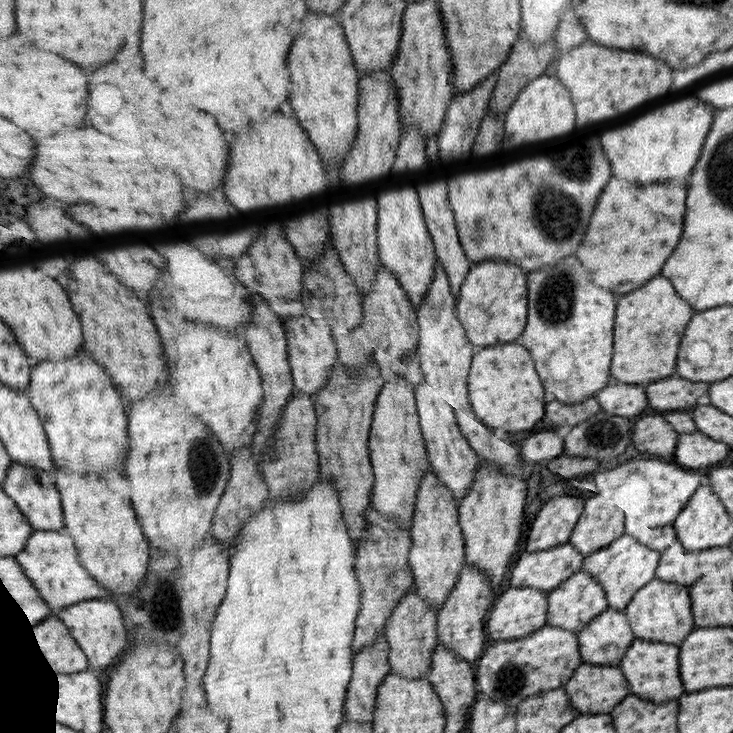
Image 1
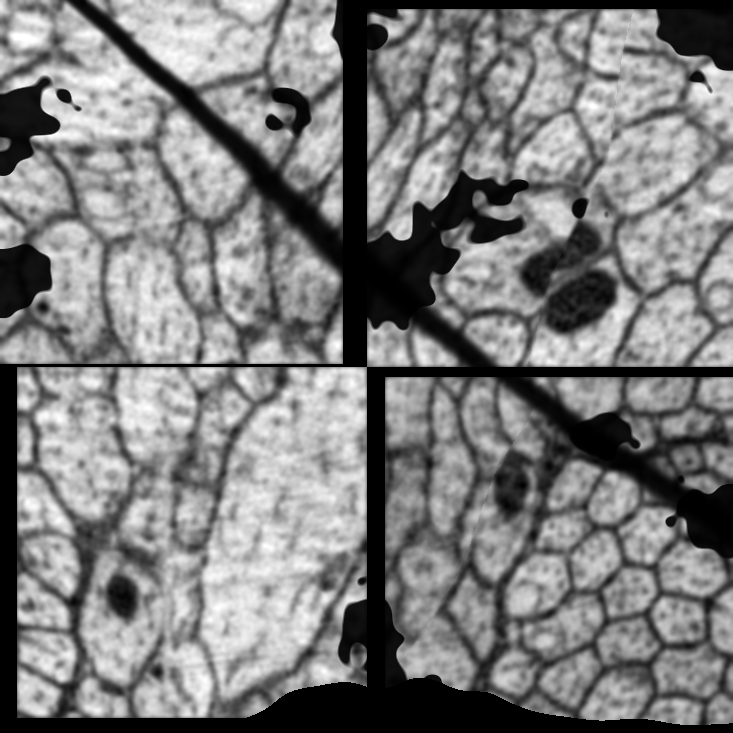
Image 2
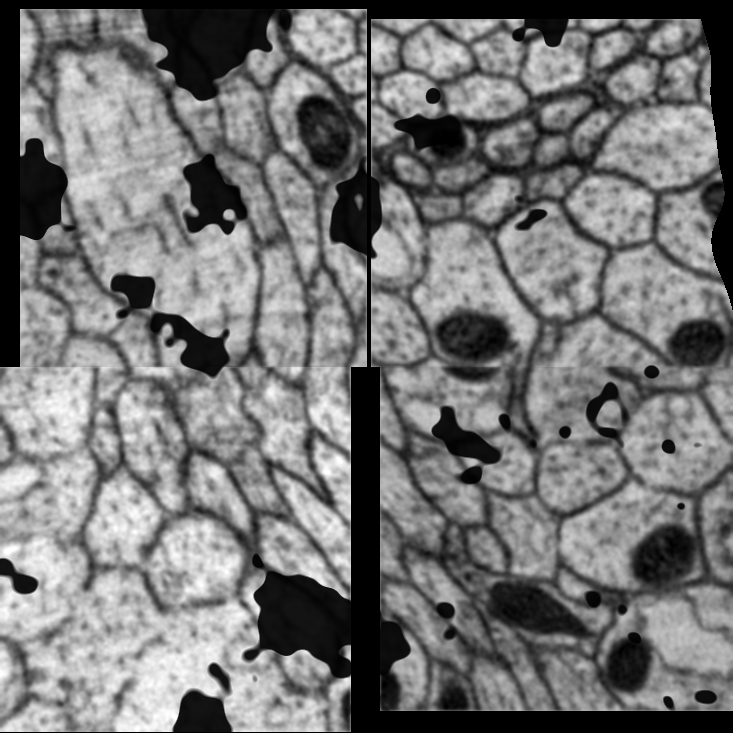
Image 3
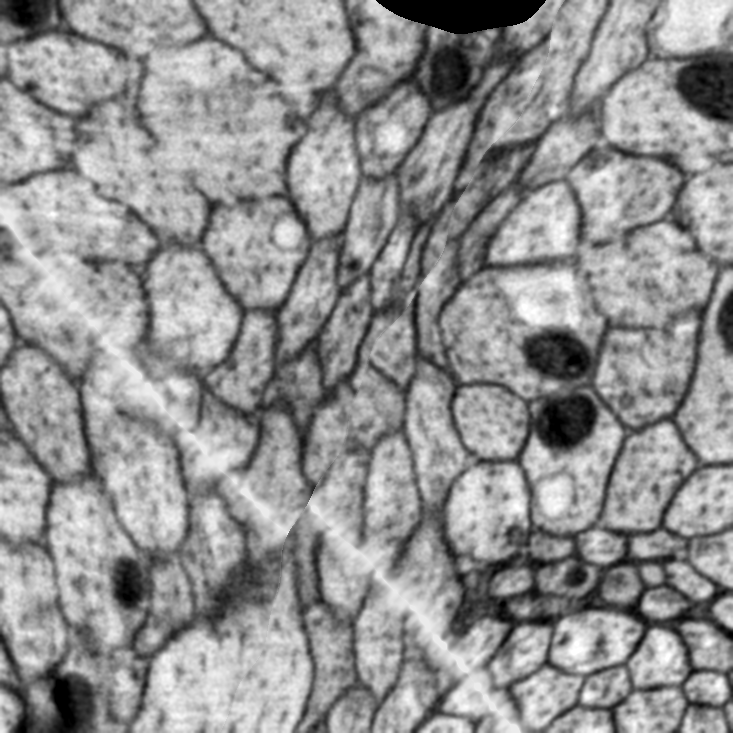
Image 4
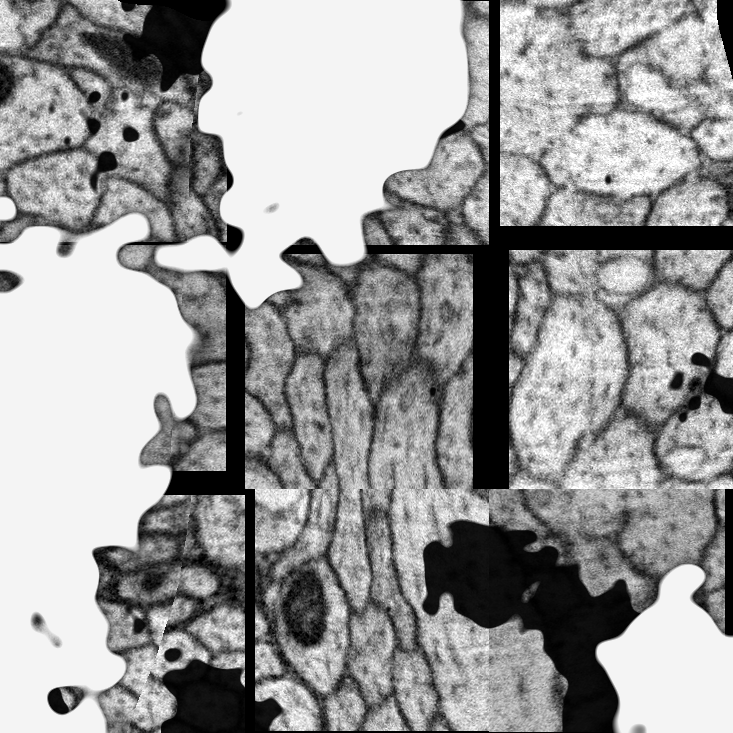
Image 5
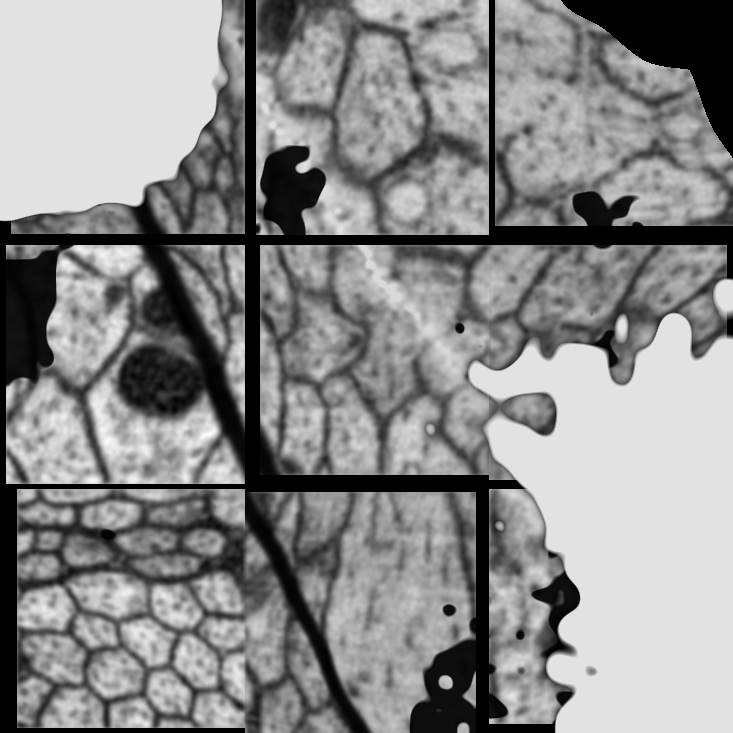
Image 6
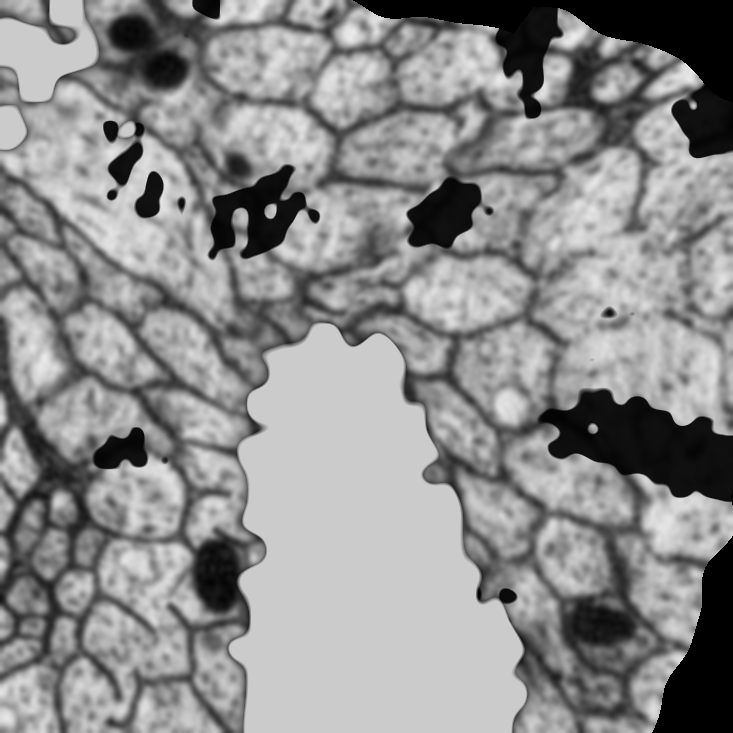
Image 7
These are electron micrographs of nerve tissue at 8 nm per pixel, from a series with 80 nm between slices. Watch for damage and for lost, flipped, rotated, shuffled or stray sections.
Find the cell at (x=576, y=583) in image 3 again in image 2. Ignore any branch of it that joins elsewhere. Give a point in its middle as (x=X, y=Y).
(x=575, y=35)

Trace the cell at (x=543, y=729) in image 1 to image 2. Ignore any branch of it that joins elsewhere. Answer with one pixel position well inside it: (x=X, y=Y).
(x=571, y=681)

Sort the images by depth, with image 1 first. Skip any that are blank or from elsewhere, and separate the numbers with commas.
1, 4, 7, 6, 2, 5, 3

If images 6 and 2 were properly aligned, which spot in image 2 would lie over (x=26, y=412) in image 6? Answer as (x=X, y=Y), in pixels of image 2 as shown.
(x=689, y=311)

